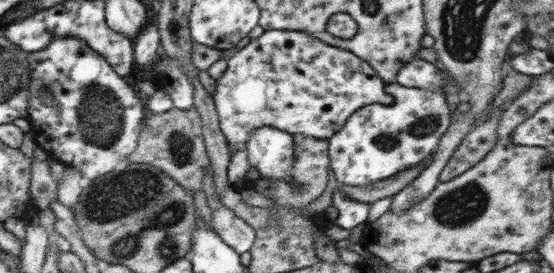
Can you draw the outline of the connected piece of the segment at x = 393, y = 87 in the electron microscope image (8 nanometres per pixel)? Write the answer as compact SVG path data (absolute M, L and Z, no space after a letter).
M398 82L386 84L384 91L394 97L391 105L372 103L360 107L329 140L329 165L339 184L370 185L392 178L404 170L417 170L426 162L427 157L436 151L440 138L450 128L452 117L442 87L418 89L404 87Z

